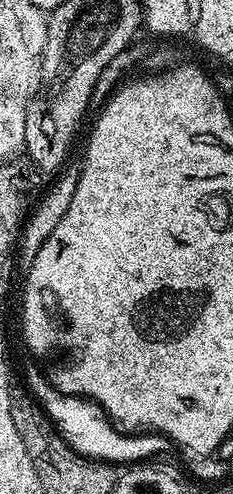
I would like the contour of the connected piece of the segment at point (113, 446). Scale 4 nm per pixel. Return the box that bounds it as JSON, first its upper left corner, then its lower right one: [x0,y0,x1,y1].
[32,374,168,465]

